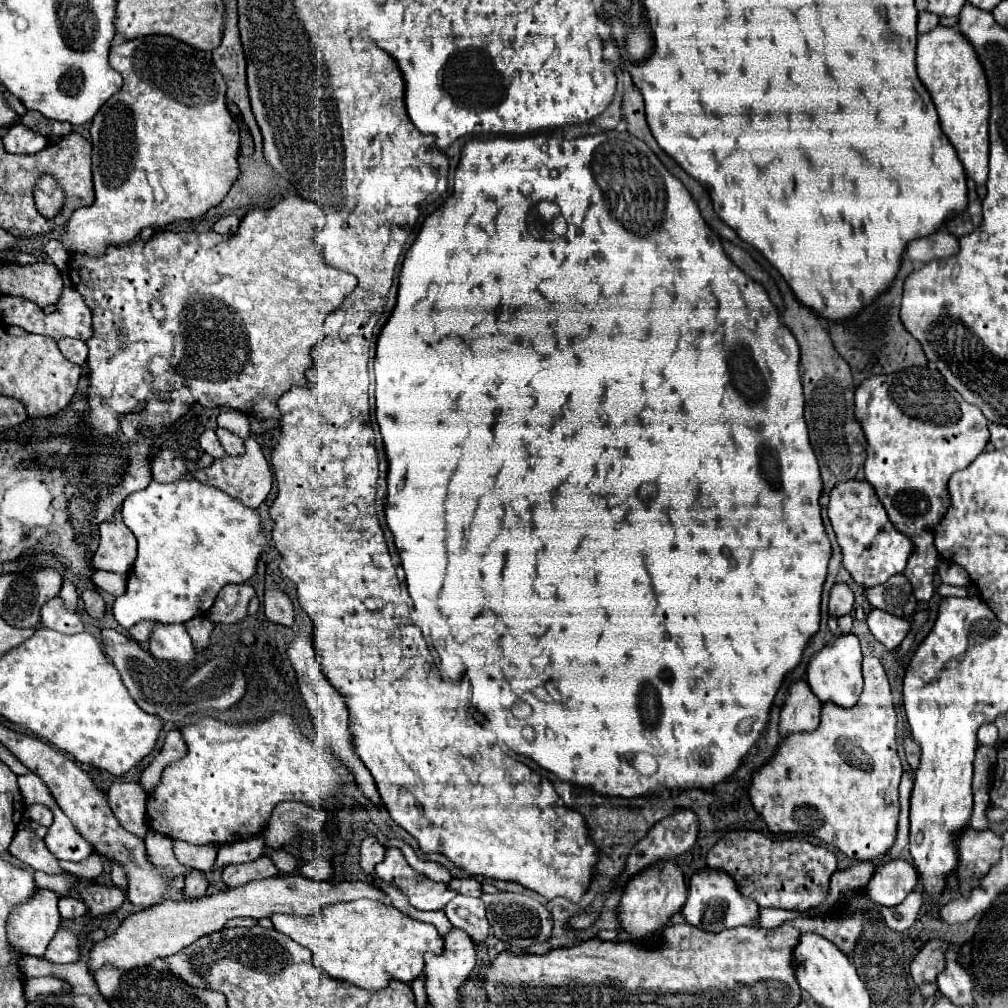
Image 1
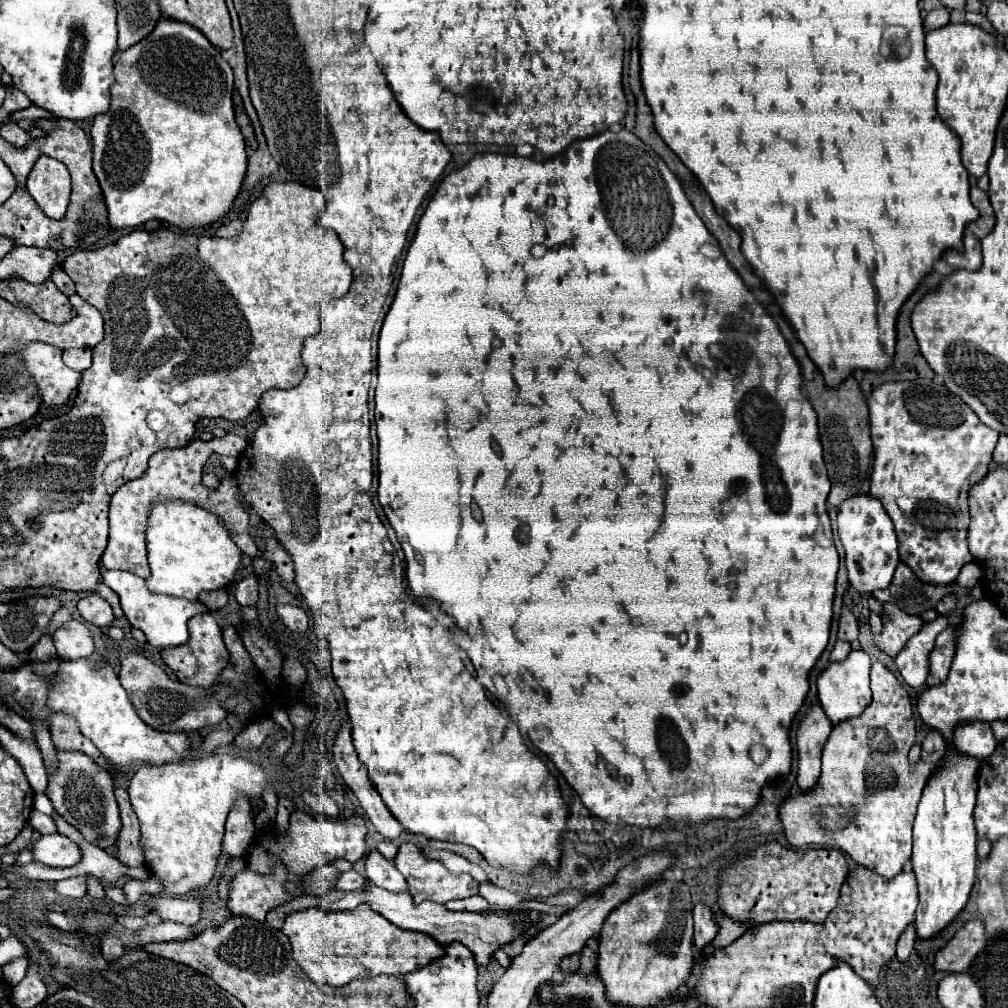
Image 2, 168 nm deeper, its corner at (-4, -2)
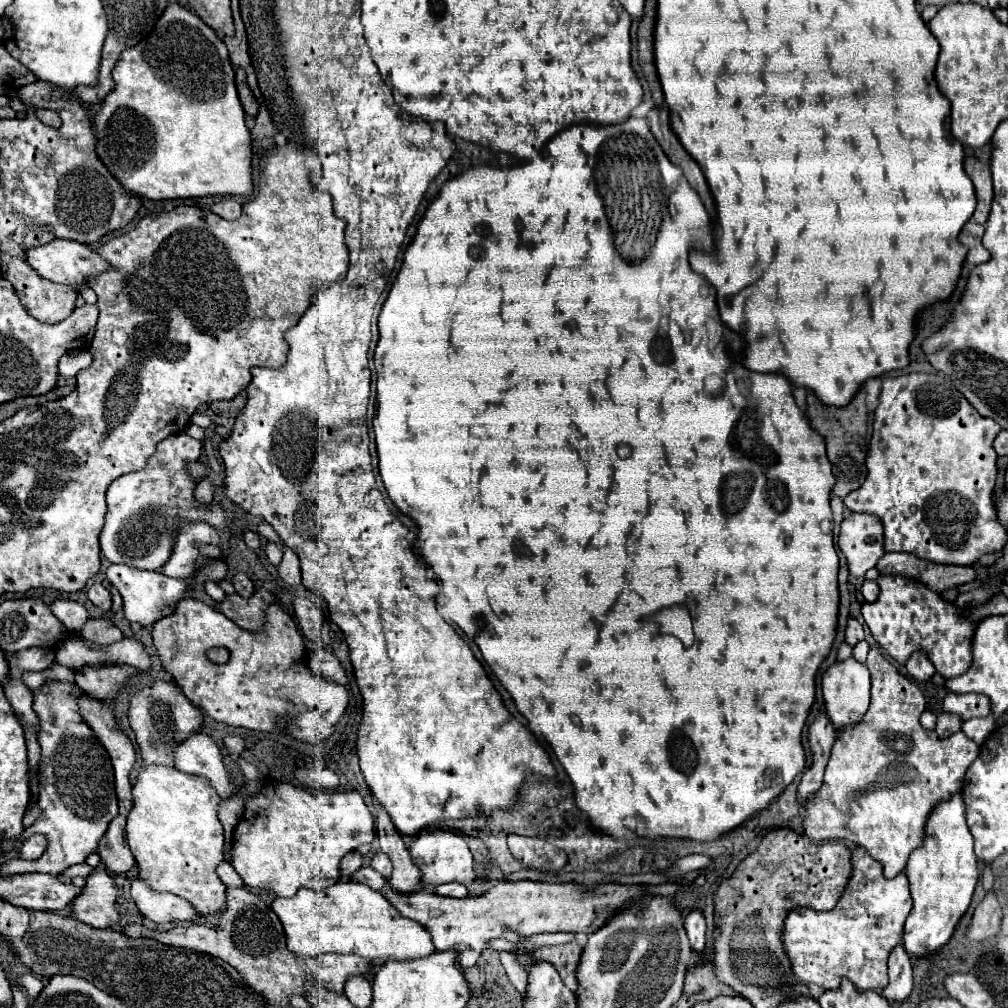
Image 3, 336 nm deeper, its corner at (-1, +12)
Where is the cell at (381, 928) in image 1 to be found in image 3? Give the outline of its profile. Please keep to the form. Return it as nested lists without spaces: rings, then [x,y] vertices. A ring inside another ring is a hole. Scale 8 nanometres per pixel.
[[[338,882],[324,890],[300,888],[292,898],[276,898],[272,910],[284,926],[288,948],[300,958],[316,958],[334,952],[356,954],[366,960],[384,956],[394,960],[416,960],[434,952],[428,930],[400,916],[378,890],[366,884]]]

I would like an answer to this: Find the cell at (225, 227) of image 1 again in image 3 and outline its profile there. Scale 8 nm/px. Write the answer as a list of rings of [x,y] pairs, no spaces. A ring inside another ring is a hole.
[[[220,200],[212,206],[212,212],[222,216],[222,218],[228,218],[228,220],[236,220],[242,212],[242,206],[236,202],[236,200]]]

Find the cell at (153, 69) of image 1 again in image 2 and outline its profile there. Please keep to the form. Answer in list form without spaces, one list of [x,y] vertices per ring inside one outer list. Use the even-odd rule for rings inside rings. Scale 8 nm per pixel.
[[[161,18],[161,22],[147,36],[147,40],[115,56],[115,84],[111,86],[111,106],[105,114],[95,116],[95,122],[91,126],[91,140],[93,140],[93,172],[101,184],[105,204],[109,210],[109,224],[113,228],[137,228],[147,220],[165,220],[179,228],[195,228],[211,224],[231,210],[247,170],[245,140],[237,126],[233,110],[233,70],[221,58],[221,52],[195,26],[187,22],[177,22],[173,18]]]

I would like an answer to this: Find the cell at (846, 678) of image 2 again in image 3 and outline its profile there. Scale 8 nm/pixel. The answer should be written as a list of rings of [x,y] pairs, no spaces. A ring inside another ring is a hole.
[[[850,656],[844,662],[834,662],[826,668],[822,674],[822,694],[826,704],[826,714],[834,722],[836,728],[844,724],[856,724],[868,710],[870,704],[870,674],[868,668],[858,662],[854,656]]]

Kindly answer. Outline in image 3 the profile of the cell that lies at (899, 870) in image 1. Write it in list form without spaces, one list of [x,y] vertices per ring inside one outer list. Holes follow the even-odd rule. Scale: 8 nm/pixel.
[[[864,848],[852,850],[852,876],[848,888],[844,888],[836,908],[830,912],[816,912],[812,908],[794,908],[788,912],[782,928],[782,950],[790,958],[790,970],[802,984],[816,984],[824,990],[840,986],[840,980],[850,978],[858,990],[884,990],[888,986],[888,956],[890,950],[902,940],[904,920],[912,908],[912,896],[908,878],[900,872],[894,878],[886,878],[878,862],[874,862]]]

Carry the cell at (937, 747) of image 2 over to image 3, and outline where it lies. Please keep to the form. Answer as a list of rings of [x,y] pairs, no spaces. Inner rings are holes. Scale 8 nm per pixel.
[[[938,714],[938,722],[936,722],[936,734],[940,736],[940,738],[948,738],[948,736],[952,736],[954,732],[958,732],[960,730],[960,726],[962,726],[962,720],[958,718],[958,716],[954,716],[954,714]]]

